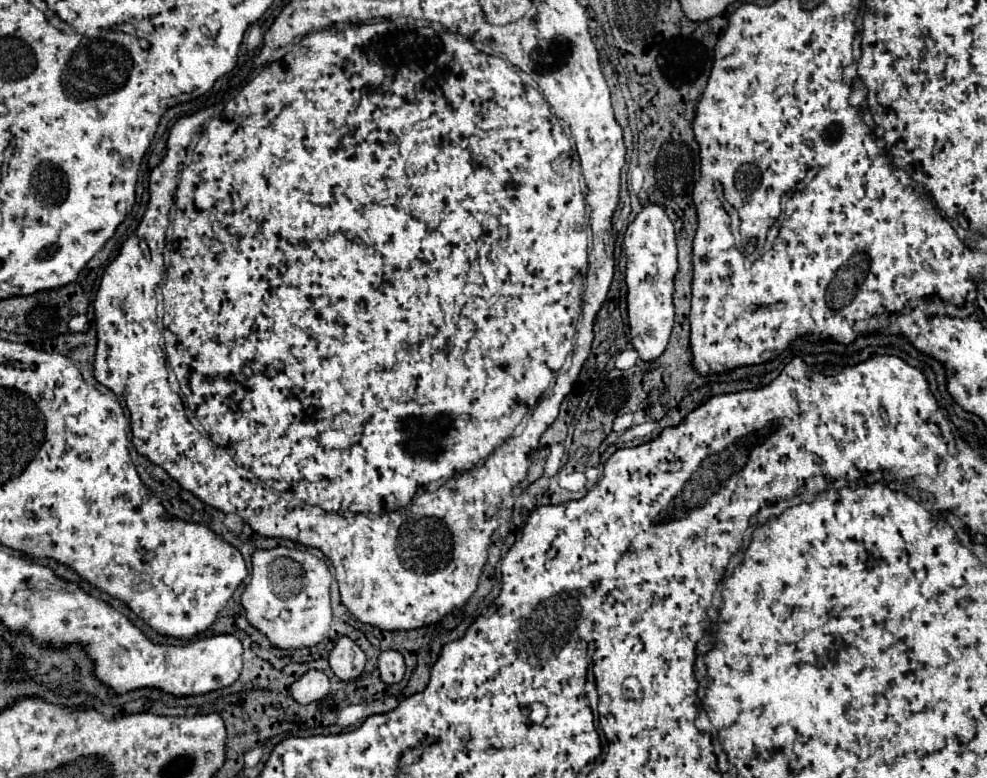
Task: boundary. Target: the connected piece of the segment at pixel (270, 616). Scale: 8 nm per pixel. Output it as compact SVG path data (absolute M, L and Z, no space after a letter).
M288 547L256 549L252 553L252 575L242 593L242 607L252 627L268 637L278 649L300 649L322 643L332 623L330 581L326 563L310 551Z

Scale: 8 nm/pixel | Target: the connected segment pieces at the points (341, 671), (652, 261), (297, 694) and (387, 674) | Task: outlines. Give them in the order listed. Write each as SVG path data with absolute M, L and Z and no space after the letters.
M340 637L334 649L330 651L330 667L336 677L342 681L350 681L362 675L366 665L364 651L348 637Z
M646 205L628 225L626 247L626 285L628 285L628 321L634 349L642 361L654 361L668 345L674 325L674 275L676 275L676 235L674 225L660 205Z
M308 671L290 687L290 691L298 703L312 703L328 695L330 681L322 671Z
M384 651L378 657L378 669L380 669L380 677L384 683L400 683L406 671L404 665L404 657L400 651Z

